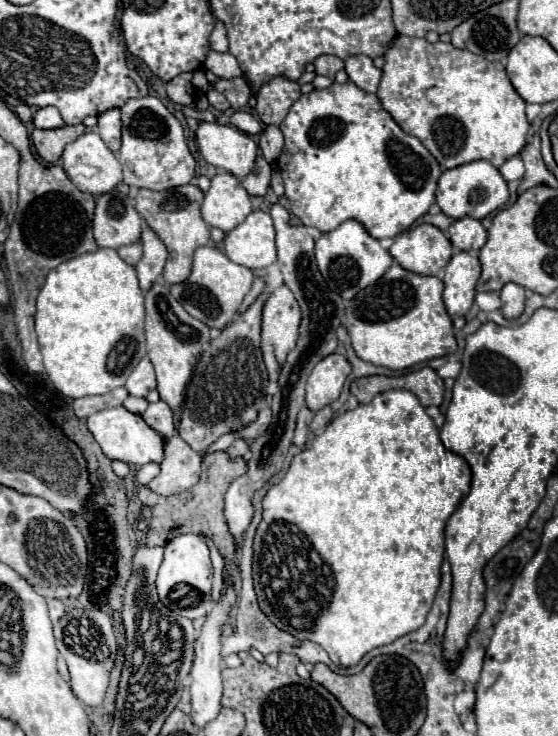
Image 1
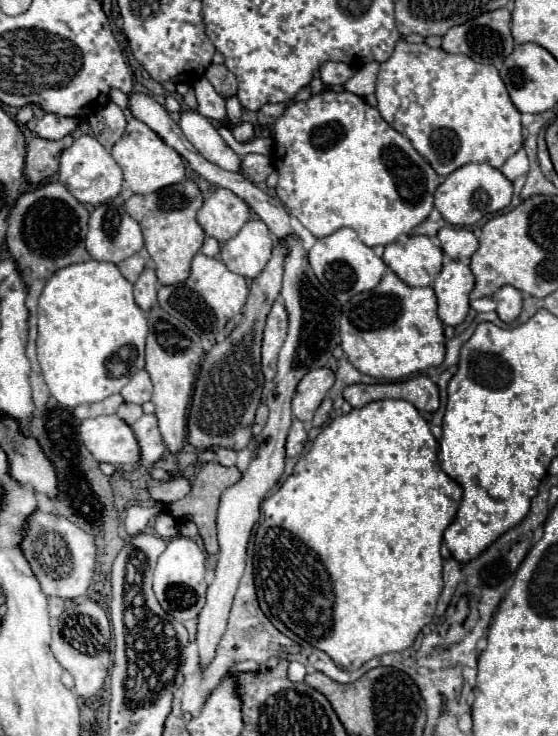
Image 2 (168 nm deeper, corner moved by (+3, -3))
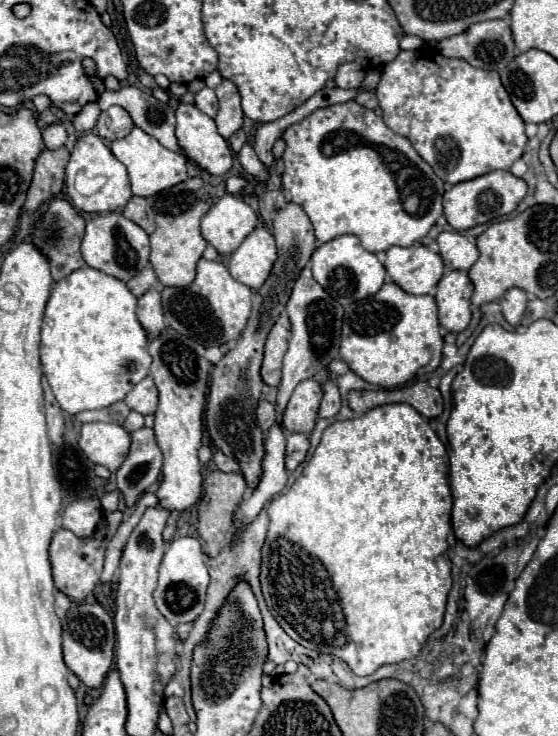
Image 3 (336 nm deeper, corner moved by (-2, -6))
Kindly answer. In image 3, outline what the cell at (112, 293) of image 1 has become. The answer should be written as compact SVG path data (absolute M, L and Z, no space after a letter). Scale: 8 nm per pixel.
M86 266L74 270L70 276L56 282L50 292L42 324L40 358L54 398L64 412L78 414L82 410L98 410L124 400L124 396L142 378L148 376L152 364L152 358L148 354L148 332L136 318L136 296L126 288L122 280L108 276L96 268Z

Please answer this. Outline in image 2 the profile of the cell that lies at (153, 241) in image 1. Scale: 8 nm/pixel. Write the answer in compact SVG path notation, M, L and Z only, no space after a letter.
M147 267L139 281L135 283L135 303L147 313L151 311L151 307L155 307L157 303L157 277L155 277L155 269Z

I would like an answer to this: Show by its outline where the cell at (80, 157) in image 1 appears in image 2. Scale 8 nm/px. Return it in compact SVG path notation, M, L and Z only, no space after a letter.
M81 135L75 143L63 151L59 167L59 183L81 203L101 205L121 193L121 167L111 157L111 153L93 137Z

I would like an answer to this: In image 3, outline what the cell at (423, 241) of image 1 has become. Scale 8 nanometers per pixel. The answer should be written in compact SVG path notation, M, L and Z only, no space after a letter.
M412 244L408 248L392 246L386 252L384 266L386 266L386 272L392 278L392 282L396 282L408 294L432 294L436 284L438 284L438 280L444 274L442 258L436 252L432 252L428 246L424 246L424 244Z

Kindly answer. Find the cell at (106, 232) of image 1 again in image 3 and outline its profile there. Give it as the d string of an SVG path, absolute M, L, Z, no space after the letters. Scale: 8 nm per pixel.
M120 210L98 214L86 224L86 236L82 240L82 256L88 266L126 282L136 272L140 272L140 268L148 266L148 256L150 256L148 234L138 224L128 220Z

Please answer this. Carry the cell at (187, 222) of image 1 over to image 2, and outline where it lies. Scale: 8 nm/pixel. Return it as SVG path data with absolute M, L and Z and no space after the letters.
M191 179L163 187L149 195L133 195L125 203L127 213L135 217L135 221L139 221L143 229L145 249L155 263L157 279L161 285L183 283L189 277L191 259L201 249L205 239L205 233L195 219L201 205L203 205L203 195Z

